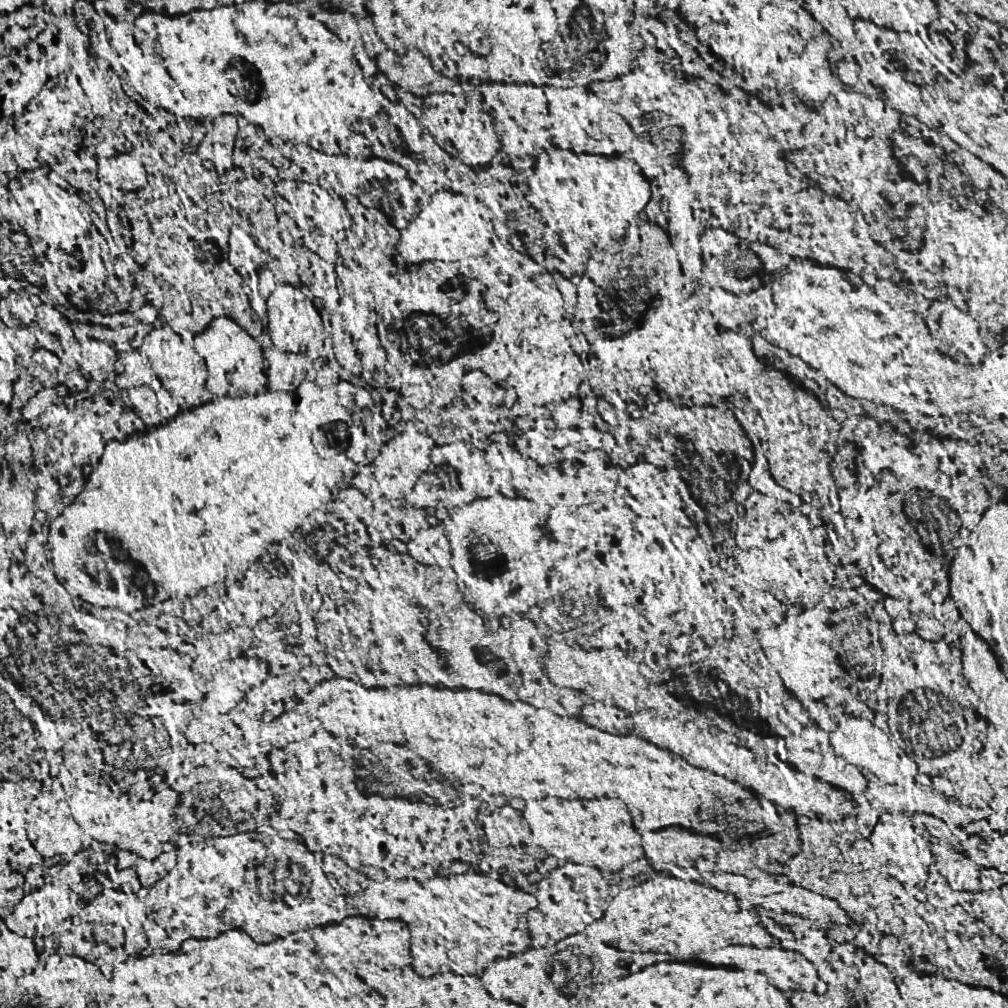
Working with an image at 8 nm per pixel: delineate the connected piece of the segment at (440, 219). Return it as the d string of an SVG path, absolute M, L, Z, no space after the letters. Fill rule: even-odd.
M455 193L435 195L429 205L425 205L413 221L403 229L401 239L397 243L397 255L403 263L417 263L417 261L435 261L435 259L463 259L463 257L485 257L489 249L493 249L493 239L497 237L493 229L493 219L489 217L489 209L483 205L469 205L465 197Z

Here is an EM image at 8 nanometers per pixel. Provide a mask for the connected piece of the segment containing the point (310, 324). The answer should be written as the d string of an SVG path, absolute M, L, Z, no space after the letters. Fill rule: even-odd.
M281 283L275 287L275 291L267 297L267 333L275 345L275 349L281 351L293 351L307 355L309 359L315 359L323 353L327 333L323 329L323 319L313 307L311 297L307 297L301 287Z

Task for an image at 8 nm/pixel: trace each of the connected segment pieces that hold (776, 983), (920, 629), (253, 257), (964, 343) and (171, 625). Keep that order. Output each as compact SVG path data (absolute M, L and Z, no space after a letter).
M777 941L765 947L753 947L753 945L725 945L725 947L717 947L709 953L703 953L701 957L697 957L697 961L709 963L709 965L721 965L721 967L737 967L737 969L751 969L757 973L763 973L769 983L773 987L777 987L779 991L795 991L795 989L803 989L803 991L811 991L817 983L817 971L813 967L813 963L801 955L799 951L789 951L783 949Z
M925 617L925 619L917 621L915 633L925 641L939 641L945 635L945 627L941 625L941 621L937 621L933 617Z
M241 229L231 231L225 257L227 263L233 267L233 271L239 275L249 275L259 267L263 267L267 261L267 255L255 245L253 237Z
M939 297L933 299L929 305L929 311L925 313L925 323L929 327L929 335L933 339L933 345L949 359L953 359L959 365L977 365L979 361L983 361L983 357L987 355L987 347L983 341L983 335L979 333L977 325L961 311L953 305L951 299L947 297Z
M161 613L155 621L163 631L171 633L171 635L177 635L177 633L185 633L189 629L189 625L181 619L181 617L171 617L167 613Z

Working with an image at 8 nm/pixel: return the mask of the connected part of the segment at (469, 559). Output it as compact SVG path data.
M497 493L493 497L477 497L471 503L457 507L449 515L445 533L453 549L453 569L459 575L459 581L463 581L471 591L475 607L489 619L501 619L501 617L517 619L529 613L539 601L549 597L551 571L537 551L537 539L539 539L537 523L539 519L529 499L507 497L503 493Z

